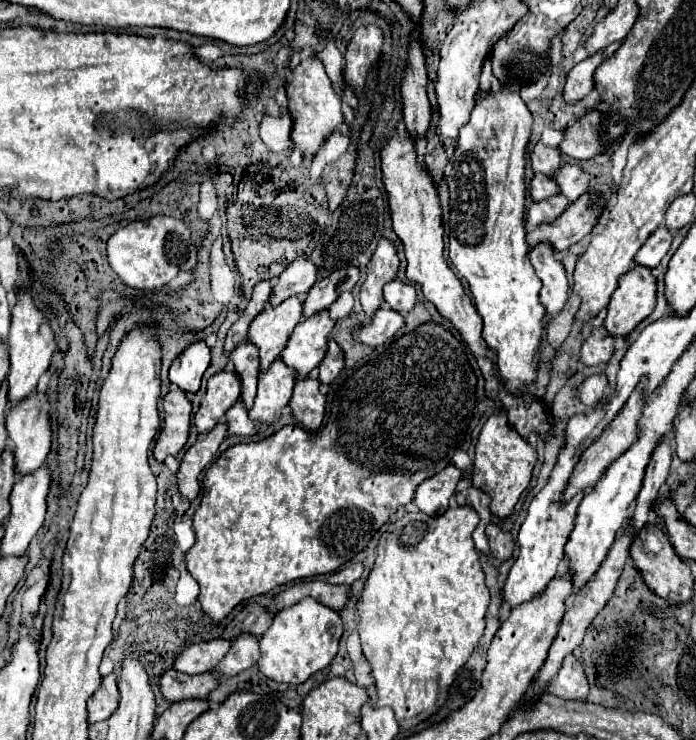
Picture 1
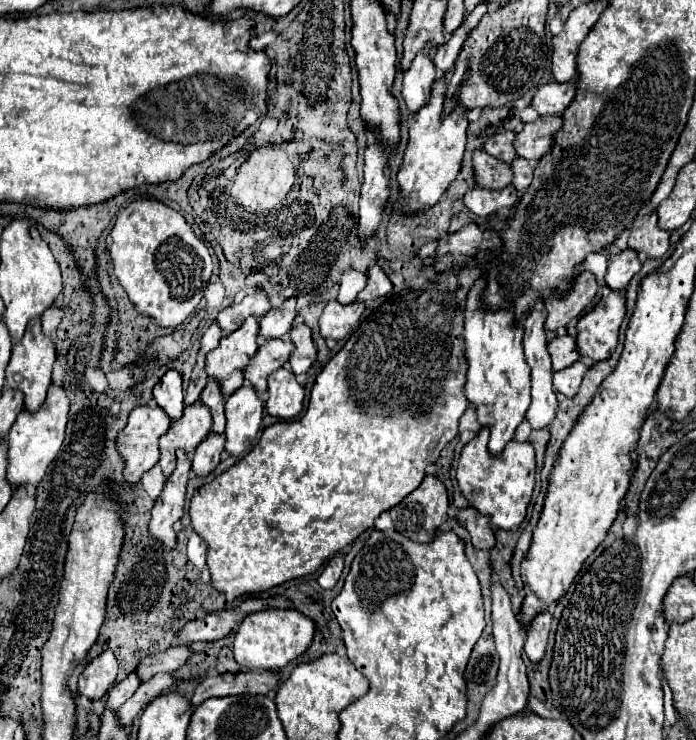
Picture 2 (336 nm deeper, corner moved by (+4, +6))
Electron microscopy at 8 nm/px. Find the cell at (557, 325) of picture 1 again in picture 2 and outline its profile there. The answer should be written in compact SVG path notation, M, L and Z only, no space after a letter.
M583 272L577 276L573 290L559 298L559 296L547 296L543 300L547 308L547 320L545 320L545 330L557 330L565 328L573 318L581 316L581 312L593 302L597 294L597 280L595 274Z

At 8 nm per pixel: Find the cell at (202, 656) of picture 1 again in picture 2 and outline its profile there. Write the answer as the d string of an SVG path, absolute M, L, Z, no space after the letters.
M131 672L123 682L115 684L109 692L107 692L107 702L105 702L105 708L107 710L119 710L121 704L137 690L137 686L141 684L141 680L137 678L135 672Z

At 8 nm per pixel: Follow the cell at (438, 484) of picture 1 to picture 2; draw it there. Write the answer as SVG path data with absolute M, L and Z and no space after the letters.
M425 476L421 486L391 508L391 518L399 534L413 542L427 544L447 520L447 488L435 476Z

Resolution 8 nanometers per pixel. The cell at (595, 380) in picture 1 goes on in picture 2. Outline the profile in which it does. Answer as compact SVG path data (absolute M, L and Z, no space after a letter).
M577 360L575 364L571 364L561 372L553 372L553 390L567 398L573 398L581 386L585 372L587 372L587 366L581 360Z

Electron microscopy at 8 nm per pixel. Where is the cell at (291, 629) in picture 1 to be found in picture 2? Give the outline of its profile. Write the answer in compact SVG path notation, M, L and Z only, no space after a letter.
M263 610L249 614L239 624L233 640L235 662L247 670L281 670L301 656L313 640L313 622L297 610Z

